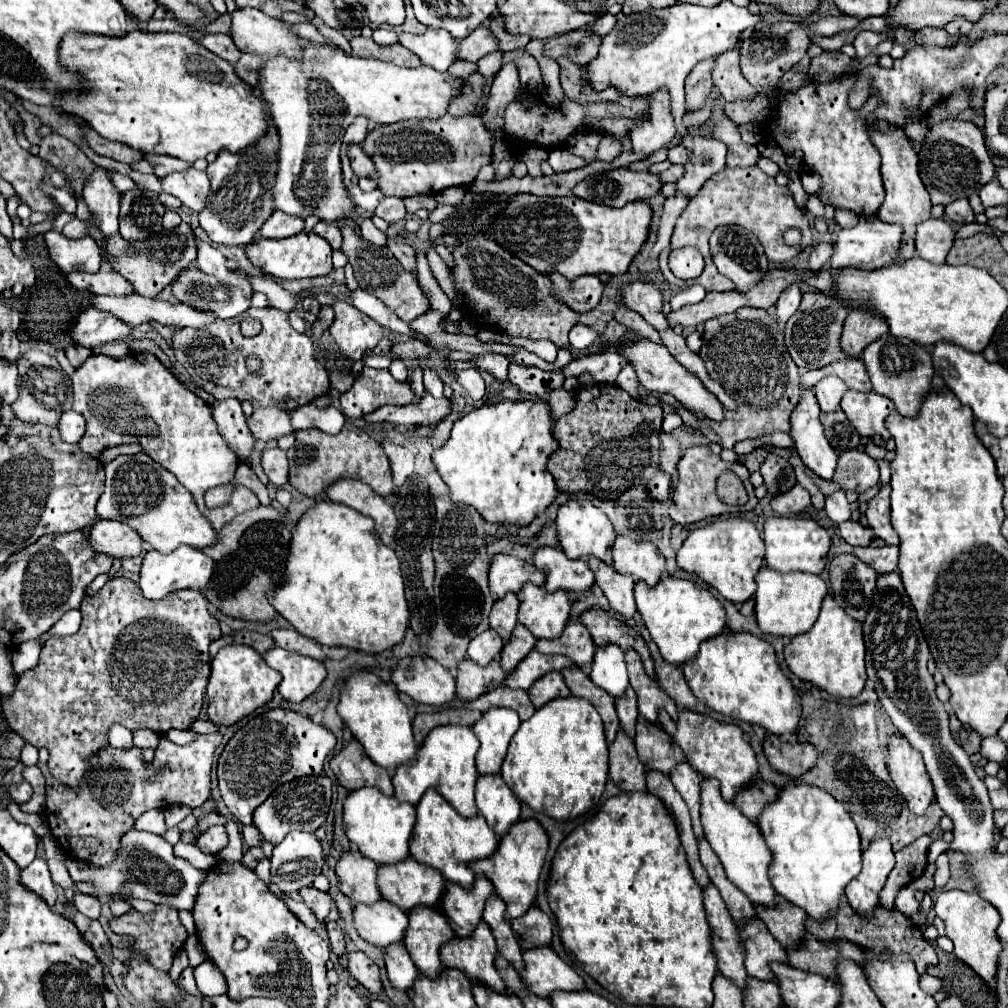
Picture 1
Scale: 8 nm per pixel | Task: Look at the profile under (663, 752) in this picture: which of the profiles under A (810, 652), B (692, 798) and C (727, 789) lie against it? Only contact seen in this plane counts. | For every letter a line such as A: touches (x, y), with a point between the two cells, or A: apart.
A: apart
B: touches (676, 765)
C: touches (680, 748)

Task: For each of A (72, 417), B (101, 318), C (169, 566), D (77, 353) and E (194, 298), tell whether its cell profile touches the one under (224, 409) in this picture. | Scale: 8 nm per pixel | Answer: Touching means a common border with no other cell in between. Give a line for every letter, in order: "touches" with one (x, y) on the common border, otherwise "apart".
A: apart
B: apart
C: apart
D: apart
E: apart

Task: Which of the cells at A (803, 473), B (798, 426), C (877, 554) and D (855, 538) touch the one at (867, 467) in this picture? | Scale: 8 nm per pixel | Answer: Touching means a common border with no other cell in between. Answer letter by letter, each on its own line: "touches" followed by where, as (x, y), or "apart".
A: touches (838, 483)
B: touches (836, 468)
C: apart
D: apart

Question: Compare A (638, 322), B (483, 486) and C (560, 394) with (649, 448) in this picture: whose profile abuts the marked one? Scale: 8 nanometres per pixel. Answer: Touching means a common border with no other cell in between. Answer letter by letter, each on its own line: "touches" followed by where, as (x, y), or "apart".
A: apart
B: touches (551, 455)
C: touches (572, 410)

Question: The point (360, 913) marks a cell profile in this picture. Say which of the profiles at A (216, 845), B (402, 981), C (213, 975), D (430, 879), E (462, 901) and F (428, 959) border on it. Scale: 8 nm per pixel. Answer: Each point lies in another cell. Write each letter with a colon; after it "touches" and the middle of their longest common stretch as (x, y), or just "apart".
A: apart
B: touches (391, 943)
C: apart
D: touches (395, 904)
E: apart
F: touches (406, 927)

